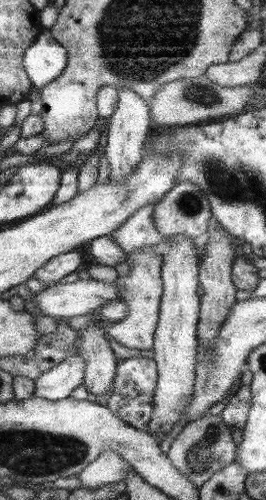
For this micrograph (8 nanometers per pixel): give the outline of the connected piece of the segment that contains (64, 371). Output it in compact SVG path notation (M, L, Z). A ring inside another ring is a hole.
M79 349L79 354L69 356L59 366L52 368L37 379L37 391L35 397L47 398L47 400L65 400L71 396L71 392L85 378L85 358Z

